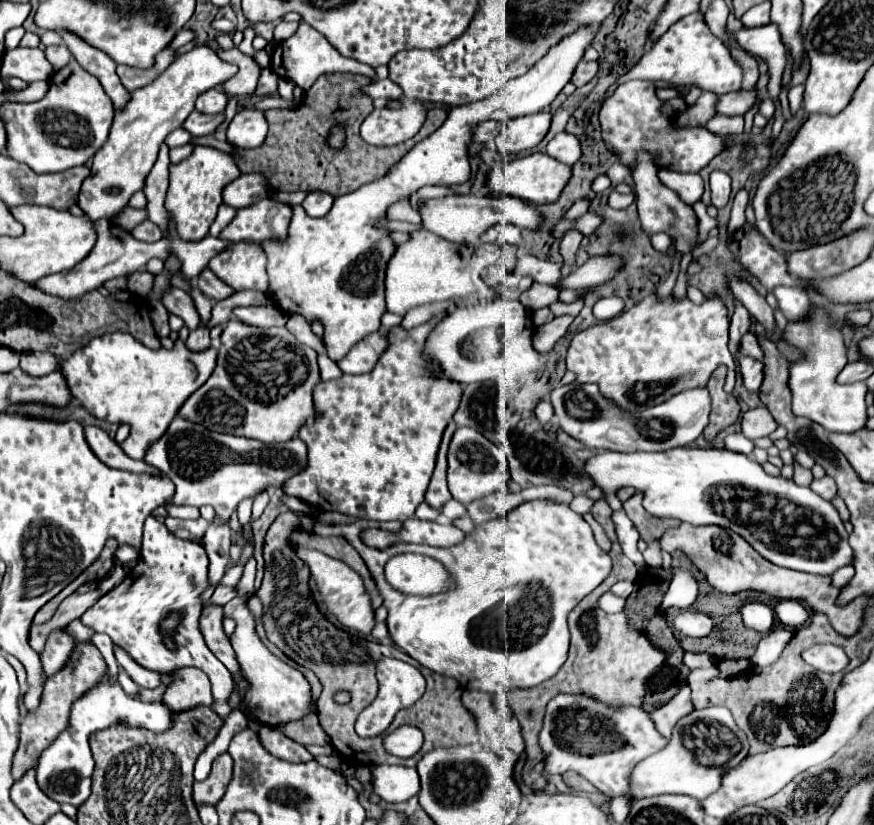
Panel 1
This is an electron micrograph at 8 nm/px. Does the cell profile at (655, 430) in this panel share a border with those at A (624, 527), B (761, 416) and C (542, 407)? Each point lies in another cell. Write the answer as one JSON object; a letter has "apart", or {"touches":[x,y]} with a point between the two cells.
{"A":"apart","B":"apart","C":{"touches":[552,407]}}

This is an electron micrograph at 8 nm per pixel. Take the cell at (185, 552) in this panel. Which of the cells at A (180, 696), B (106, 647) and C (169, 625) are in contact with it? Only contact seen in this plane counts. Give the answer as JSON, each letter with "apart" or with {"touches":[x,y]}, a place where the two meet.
{"A":{"touches":[206,676]},"B":{"touches":[107,635]},"C":{"touches":[173,630]}}

